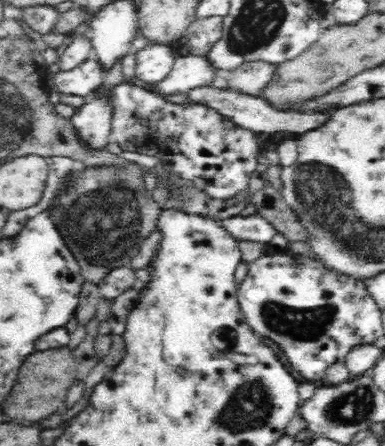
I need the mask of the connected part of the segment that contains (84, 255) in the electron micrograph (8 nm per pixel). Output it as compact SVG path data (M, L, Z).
M141 166L130 167L81 167L77 168L77 185L74 192L67 193L62 198L55 213L55 226L61 234L63 241L76 258L85 281L98 285L111 270L120 267L129 267L129 264L139 251L141 244L149 238L154 229L154 222L161 218L161 209L152 199L152 191L148 190L143 180Z

